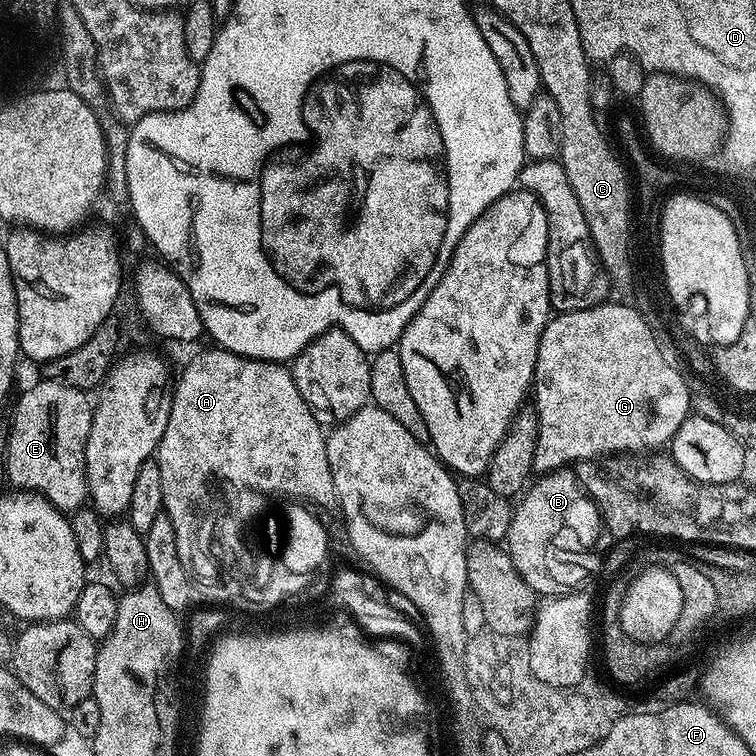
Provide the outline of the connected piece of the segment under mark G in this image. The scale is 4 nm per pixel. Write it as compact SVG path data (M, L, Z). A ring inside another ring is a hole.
M622 302L610 303L614 304L596 304L593 308L585 306L573 312L553 315L544 328L534 377L534 411L540 425L533 469L537 473L547 474L581 460L604 458L609 454L636 454L639 448L656 448L672 440L670 455L687 476L705 486L735 485L742 463L741 440L718 422L699 414L688 415L677 431L660 428L660 422L656 422L654 402L656 384L650 382L650 372L646 368L646 352L654 350L652 338L648 335L648 329L641 324L640 313L633 305L631 308L628 304L618 304Z

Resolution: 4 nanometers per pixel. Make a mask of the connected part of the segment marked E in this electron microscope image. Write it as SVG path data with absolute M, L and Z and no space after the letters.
M46 379L39 383L17 398L12 412L12 429L8 432L8 480L17 489L39 493L61 512L71 514L85 507L89 499L84 459L94 404L87 392Z

